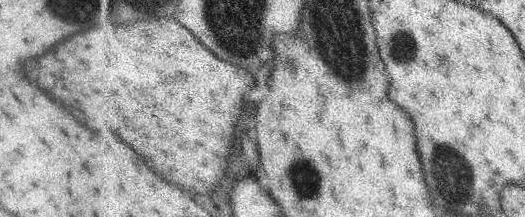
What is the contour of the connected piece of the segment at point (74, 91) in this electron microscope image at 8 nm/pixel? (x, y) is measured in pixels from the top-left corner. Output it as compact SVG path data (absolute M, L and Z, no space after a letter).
M175 16L139 21L135 25L97 23L67 37L55 49L49 49L47 55L31 59L31 63L27 61L23 69L43 91L47 85L47 95L51 95L51 99L61 101L63 91L63 105L75 117L79 101L79 121L93 133L121 133L121 137L143 155L147 165L151 165L159 177L199 193L211 193L213 187L221 183L229 167L235 125L245 107L243 95L257 85L251 71L219 59Z

